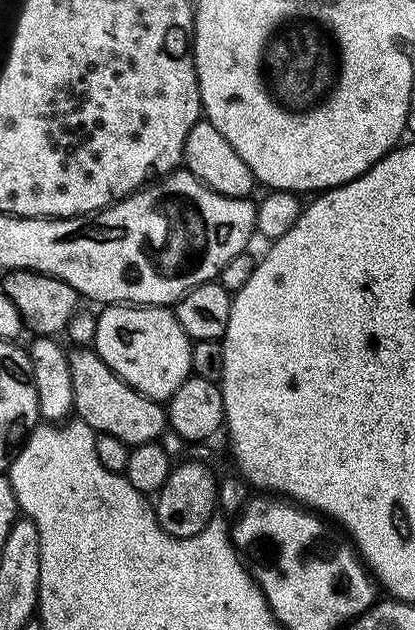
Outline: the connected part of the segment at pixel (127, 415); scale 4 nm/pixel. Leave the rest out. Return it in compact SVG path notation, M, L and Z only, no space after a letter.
M75 347L67 354L69 375L73 378L75 396L74 416L83 421L96 433L117 435L125 444L132 447L150 441L158 442L163 429L168 428L167 410L158 401L152 401L144 393L129 387L108 367L99 354L91 347Z

